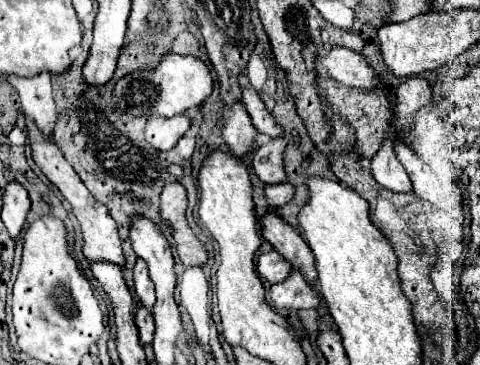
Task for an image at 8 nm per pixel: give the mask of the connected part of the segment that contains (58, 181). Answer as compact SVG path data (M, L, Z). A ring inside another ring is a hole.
M26 117L26 127L28 127L28 139L32 145L32 159L34 163L40 167L40 171L46 175L46 179L50 183L54 183L60 193L64 195L64 199L72 205L72 211L80 223L80 231L82 231L82 251L86 255L86 259L104 259L116 265L124 265L124 255L122 255L122 247L120 247L120 239L118 239L118 231L116 231L116 221L110 217L108 209L104 205L100 205L84 187L84 183L80 181L80 177L76 175L76 171L68 165L68 161L64 159L64 153L60 151L60 147L52 141L52 137L46 137L36 123L32 121L32 117Z

